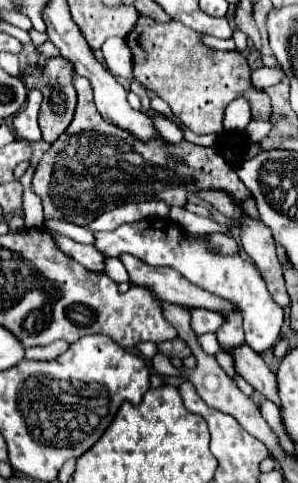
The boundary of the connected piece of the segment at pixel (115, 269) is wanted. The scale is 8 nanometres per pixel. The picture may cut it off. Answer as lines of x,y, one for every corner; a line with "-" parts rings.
107,258
107,270
105,270
105,272
107,272
109,278
115,280
117,284
129,282
129,276
127,276
127,272
125,272
125,266
119,262
119,258

